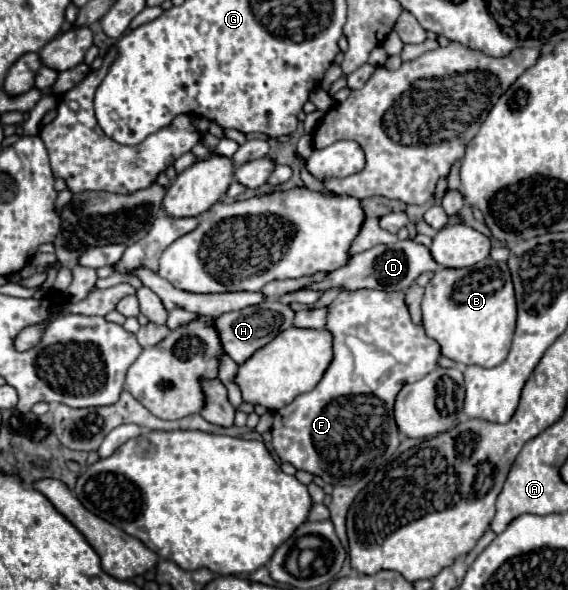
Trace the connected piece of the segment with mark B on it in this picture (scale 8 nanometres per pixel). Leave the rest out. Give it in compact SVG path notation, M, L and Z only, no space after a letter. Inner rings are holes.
M485 259L465 271L439 269L425 285L423 327L441 347L441 355L455 363L497 367L505 361L515 331L515 293L507 263Z

